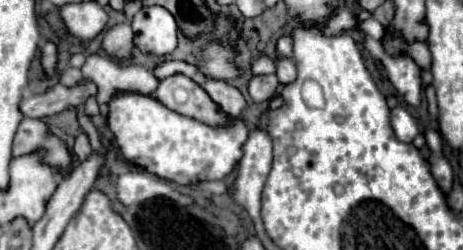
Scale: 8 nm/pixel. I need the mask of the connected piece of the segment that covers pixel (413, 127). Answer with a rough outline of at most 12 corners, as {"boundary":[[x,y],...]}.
{"boundary":[[404,107],[390,111],[390,125],[396,137],[412,143],[418,123]]}

